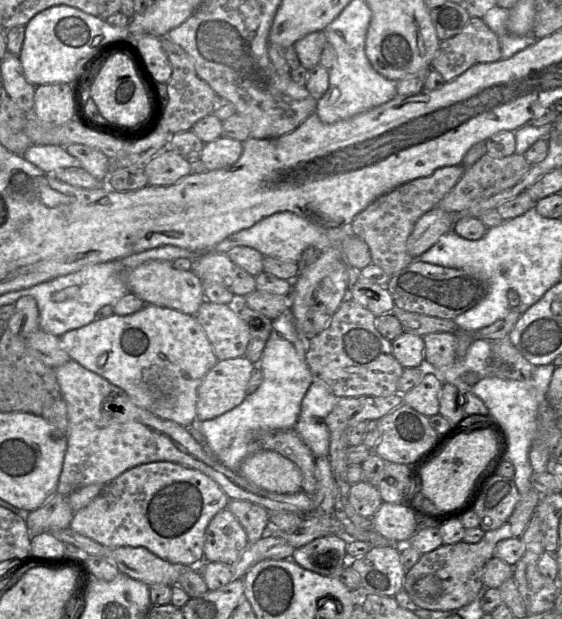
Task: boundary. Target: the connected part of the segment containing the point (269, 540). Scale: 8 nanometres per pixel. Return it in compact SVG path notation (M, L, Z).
M264 535L249 546L232 566L234 577L244 578L247 571L264 559L291 559L295 548L278 535Z

